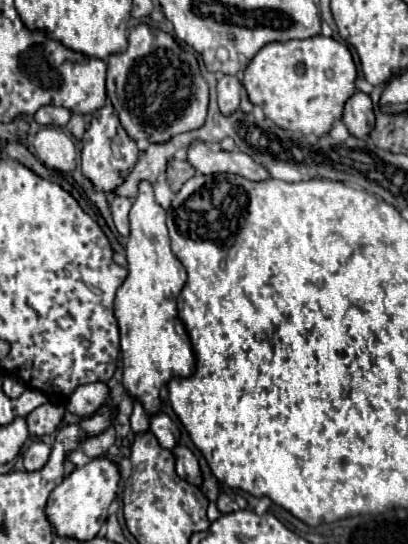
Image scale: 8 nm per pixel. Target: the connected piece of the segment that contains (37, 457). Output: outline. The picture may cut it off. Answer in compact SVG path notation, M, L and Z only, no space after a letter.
M33 441L27 451L23 453L23 463L25 463L25 469L27 471L37 471L41 469L47 459L49 459L49 453L51 453L51 447L45 445L43 441Z

